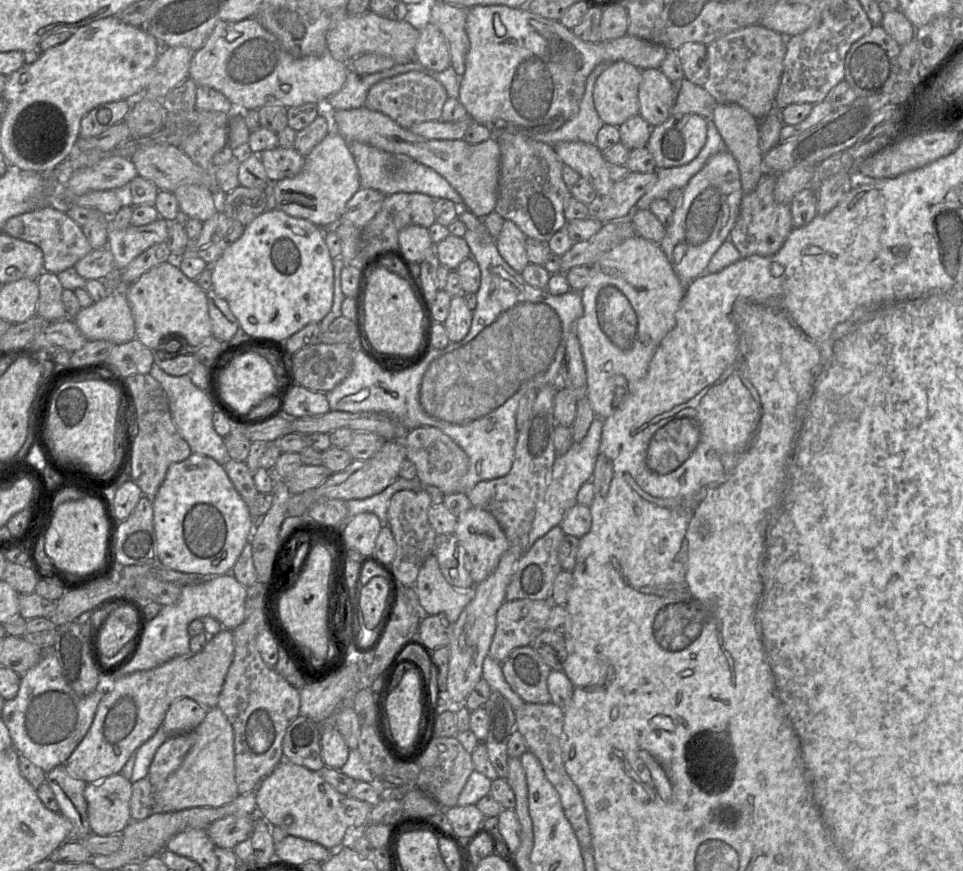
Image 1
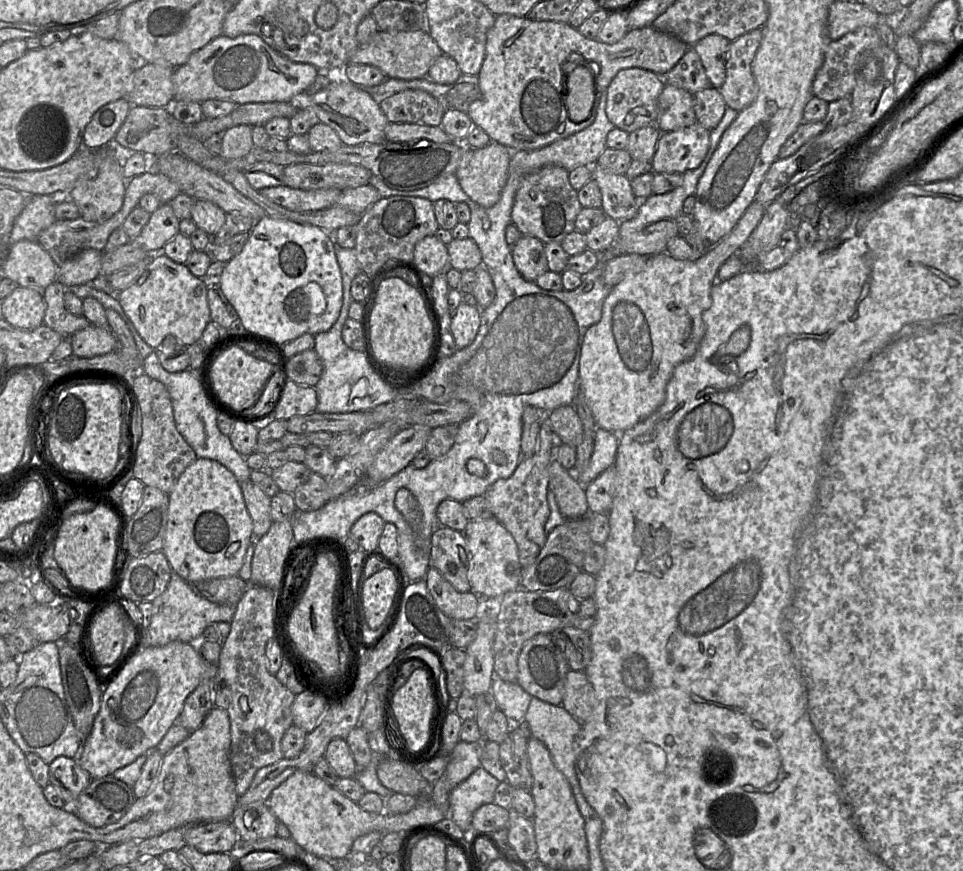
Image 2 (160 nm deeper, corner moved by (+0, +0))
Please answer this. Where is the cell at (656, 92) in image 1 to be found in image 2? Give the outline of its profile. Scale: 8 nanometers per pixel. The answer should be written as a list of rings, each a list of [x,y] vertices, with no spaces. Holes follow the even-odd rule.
[[[665,84],[657,104],[655,125],[661,132],[675,131],[697,122],[693,95],[684,89]]]

